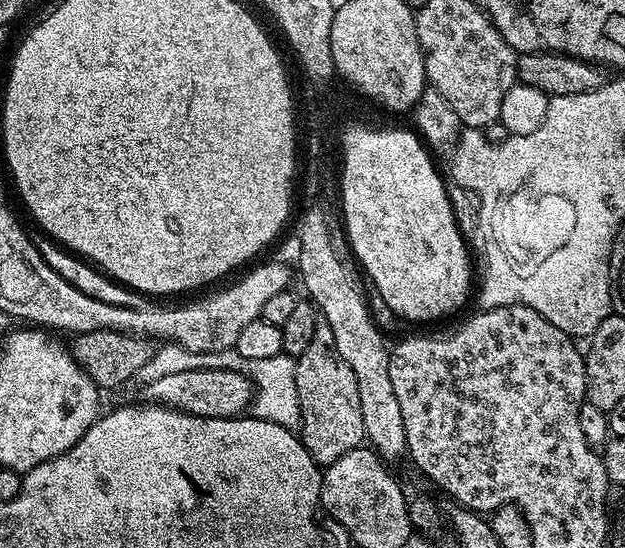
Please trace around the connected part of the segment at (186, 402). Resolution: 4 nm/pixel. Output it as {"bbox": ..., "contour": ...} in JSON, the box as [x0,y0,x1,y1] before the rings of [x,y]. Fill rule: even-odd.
{"bbox":[143,369,252,419],"contour":[[[186,369],[182,373],[166,373],[166,377],[158,377],[145,382],[143,398],[153,405],[171,407],[174,411],[183,411],[189,415],[206,417],[207,419],[235,419],[243,416],[252,406],[252,382],[237,371],[218,369]]]}

